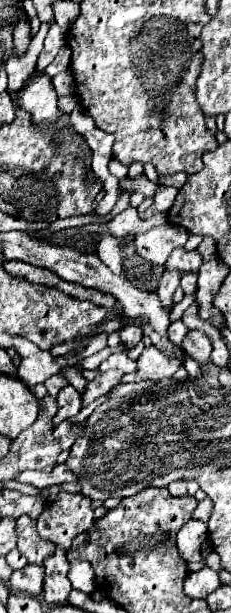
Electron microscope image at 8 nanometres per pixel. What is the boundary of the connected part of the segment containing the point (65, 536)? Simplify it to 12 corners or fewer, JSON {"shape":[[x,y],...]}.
{"shape":[[47,497],[39,537],[69,549],[93,525],[91,497]]}

